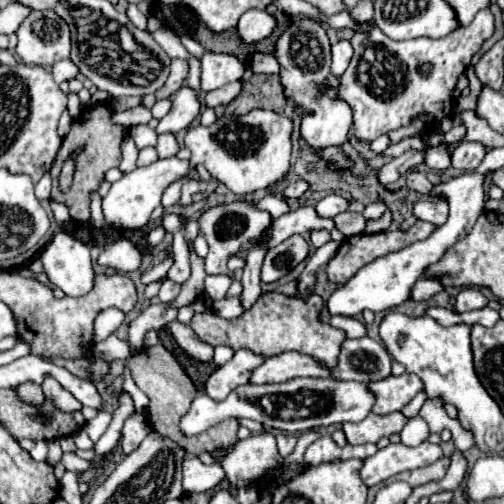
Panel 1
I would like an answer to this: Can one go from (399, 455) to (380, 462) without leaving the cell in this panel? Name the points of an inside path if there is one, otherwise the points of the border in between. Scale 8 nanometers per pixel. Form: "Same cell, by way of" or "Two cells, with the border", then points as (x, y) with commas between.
Same cell, by way of (392, 448)

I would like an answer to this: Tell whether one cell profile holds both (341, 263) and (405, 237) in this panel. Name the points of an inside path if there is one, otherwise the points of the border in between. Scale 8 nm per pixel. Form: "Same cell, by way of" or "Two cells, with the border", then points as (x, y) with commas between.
Same cell, by way of (372, 245)

